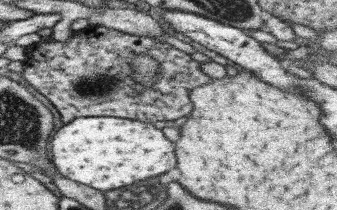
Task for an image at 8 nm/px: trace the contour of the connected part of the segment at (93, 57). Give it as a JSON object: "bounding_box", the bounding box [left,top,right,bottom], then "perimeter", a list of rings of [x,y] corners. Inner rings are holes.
{"bounding_box":[21,25,211,124],"perimeter":[[[89,25],[74,35],[70,34],[63,42],[40,40],[24,49],[27,60],[22,66],[21,79],[51,102],[64,124],[83,115],[115,115],[152,124],[155,121],[170,124],[191,114],[193,104],[189,91],[211,81],[201,72],[199,62],[166,42],[98,25]],[[137,55],[149,55],[159,63],[157,78],[149,86],[131,78],[131,61]]]}

